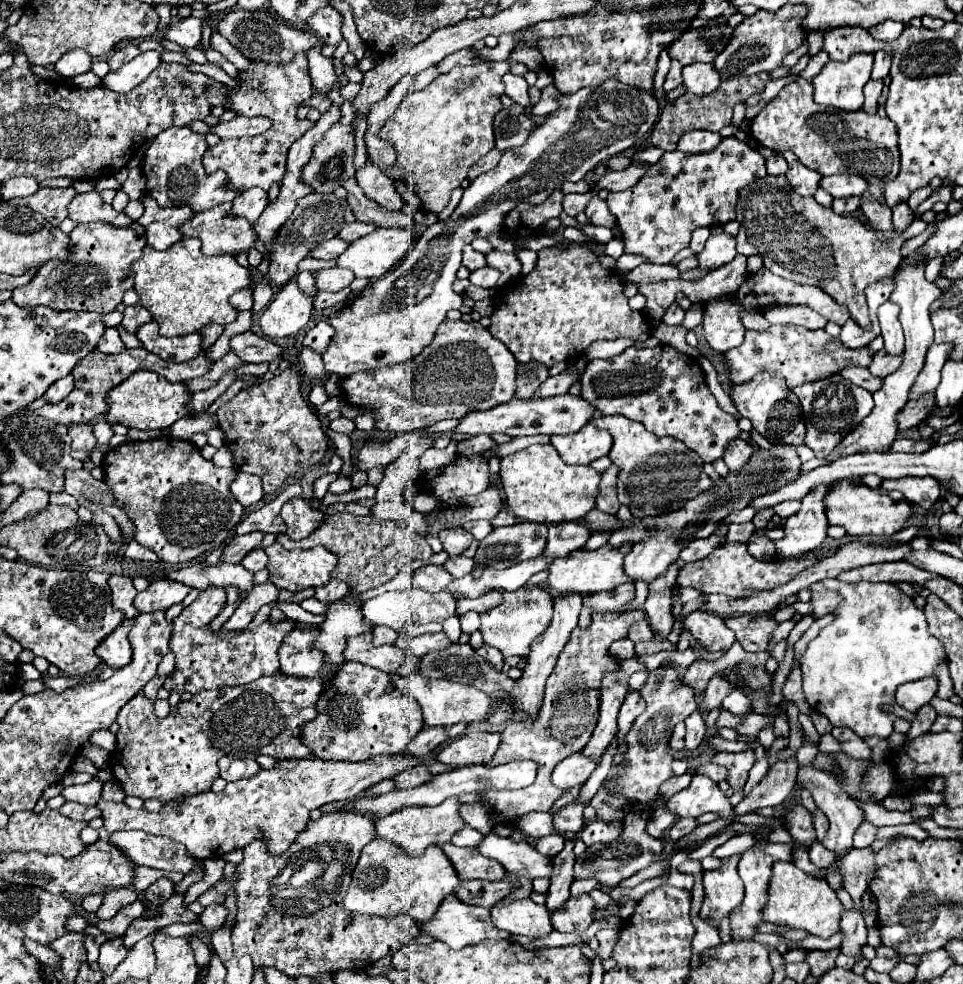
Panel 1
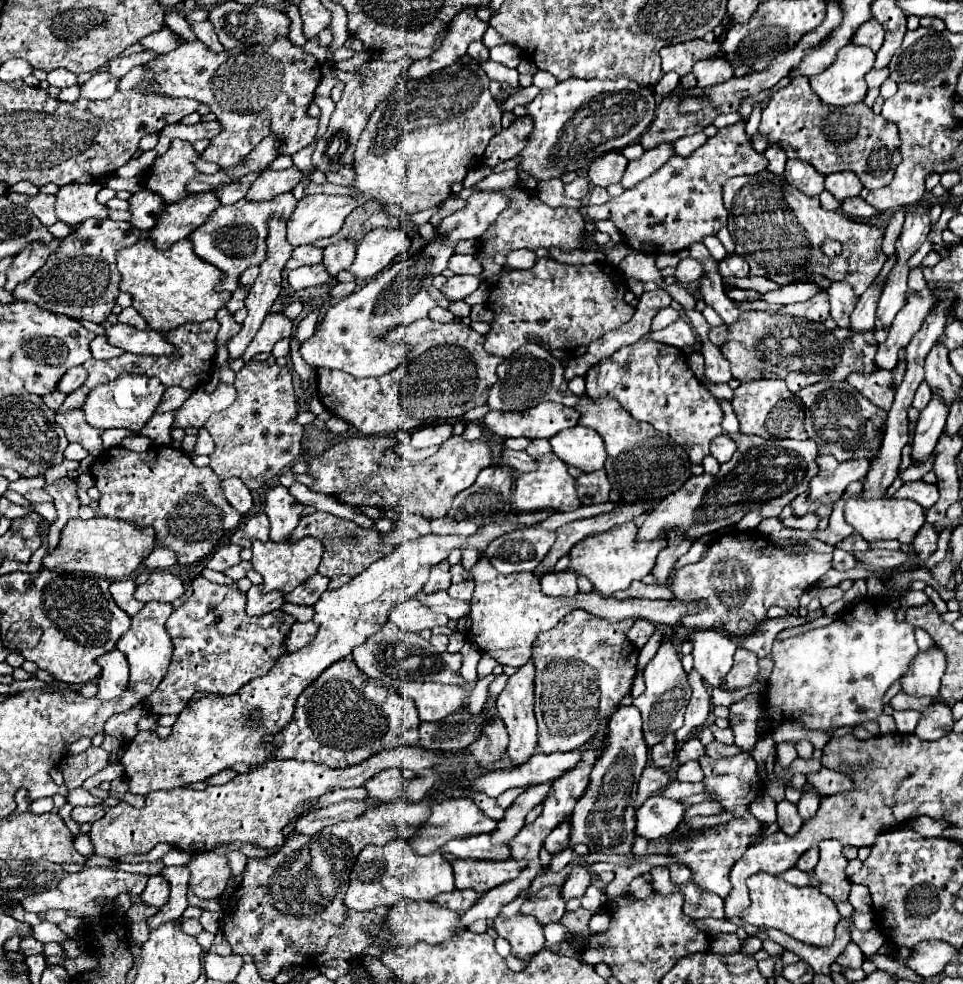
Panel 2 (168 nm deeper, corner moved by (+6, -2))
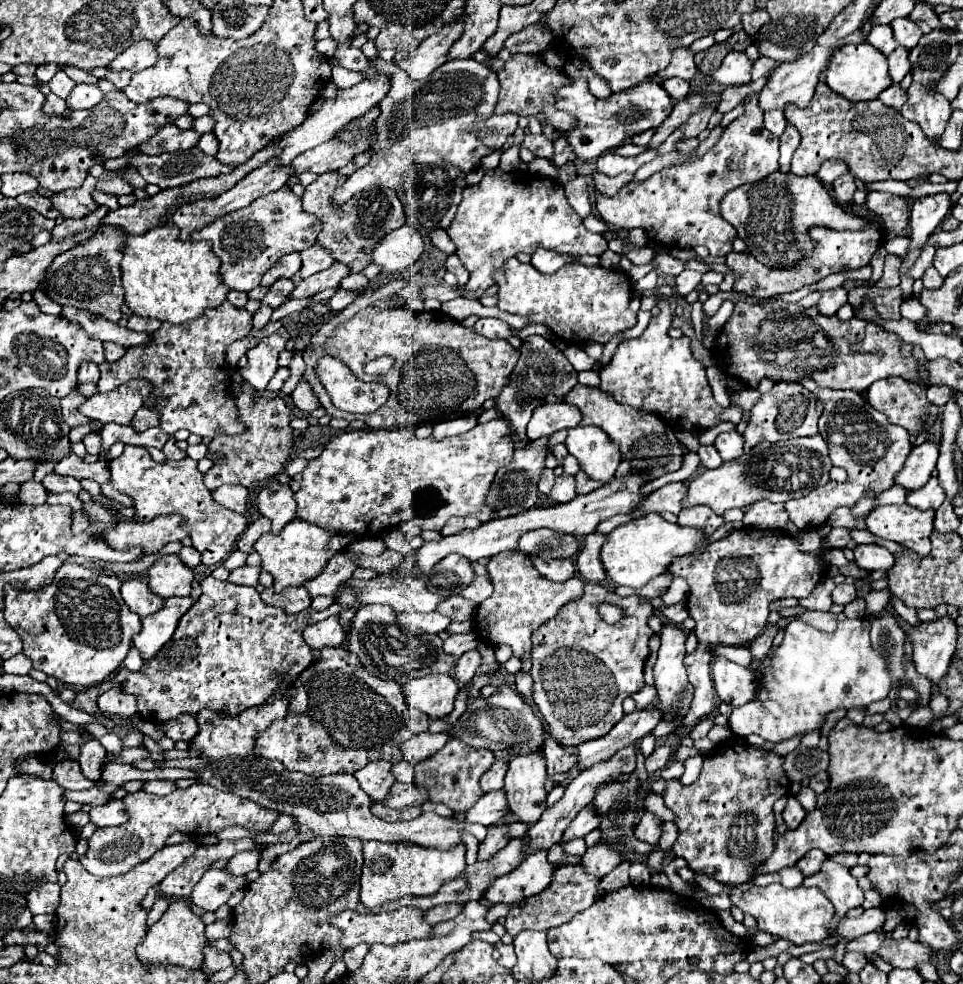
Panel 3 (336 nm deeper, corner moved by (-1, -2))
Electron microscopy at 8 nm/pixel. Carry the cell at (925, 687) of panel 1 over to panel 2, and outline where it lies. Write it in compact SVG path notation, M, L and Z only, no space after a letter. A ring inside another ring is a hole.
M934 644L926 652L918 652L918 658L914 658L910 670L902 676L902 690L912 696L936 698L944 670L946 658Z

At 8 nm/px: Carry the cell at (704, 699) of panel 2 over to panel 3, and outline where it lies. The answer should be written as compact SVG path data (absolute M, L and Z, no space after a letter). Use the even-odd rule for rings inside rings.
M741 528L727 538L707 546L697 558L677 558L671 564L671 574L683 576L689 582L689 616L697 622L697 650L685 658L689 682L695 686L695 698L683 728L693 728L701 718L715 710L715 688L711 680L711 654L709 648L717 644L749 646L753 638L761 636L767 628L769 604L779 598L807 598L813 588L823 580L821 556L797 548L799 540L785 530L759 530Z

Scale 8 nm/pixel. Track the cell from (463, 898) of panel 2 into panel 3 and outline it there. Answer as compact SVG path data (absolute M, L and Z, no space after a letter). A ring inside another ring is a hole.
M441 904L441 906L427 910L425 920L429 920L429 924L439 924L443 920L451 920L451 918L459 916L463 912L463 908L465 908L465 904Z

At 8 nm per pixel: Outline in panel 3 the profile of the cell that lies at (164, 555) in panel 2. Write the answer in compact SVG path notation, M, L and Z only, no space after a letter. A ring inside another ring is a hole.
M183 546L177 556L179 556L179 558L183 560L183 564L189 566L189 568L195 568L195 566L201 562L201 556L197 554L197 550L195 550L193 546Z

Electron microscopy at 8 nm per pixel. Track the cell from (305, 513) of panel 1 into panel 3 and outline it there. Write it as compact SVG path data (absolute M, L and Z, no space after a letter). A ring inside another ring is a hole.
M271 480L261 494L257 496L257 506L263 516L267 516L273 522L271 532L279 534L289 522L293 522L297 502L293 498L293 490L289 484L279 484L277 480Z

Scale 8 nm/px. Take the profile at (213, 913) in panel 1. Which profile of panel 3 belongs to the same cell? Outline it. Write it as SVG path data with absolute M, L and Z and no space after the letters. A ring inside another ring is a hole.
M245 850L245 852L237 852L235 856L231 856L227 860L225 872L231 876L245 876L251 870L257 870L257 862L259 862L261 852L259 850Z

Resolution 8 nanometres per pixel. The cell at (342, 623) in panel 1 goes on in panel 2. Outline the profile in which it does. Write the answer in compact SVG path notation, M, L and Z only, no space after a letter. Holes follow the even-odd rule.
M548 510L542 512L542 514L516 514L516 518L510 520L510 522L486 524L486 526L478 528L474 536L466 536L466 538L464 536L436 536L436 534L428 534L428 536L422 536L422 538L418 538L414 542L404 542L404 544L396 546L392 554L388 554L382 560L374 562L366 572L358 574L354 580L350 580L348 584L340 586L338 590L326 590L322 594L322 598L318 600L318 604L314 606L314 610L316 610L314 622L320 626L320 632L316 634L316 638L308 646L304 646L298 652L280 656L276 660L274 668L268 674L264 674L262 678L250 680L234 696L218 696L218 694L210 696L210 694L206 694L200 700L192 700L180 712L176 724L172 726L172 734L166 740L158 738L154 732L138 732L138 736L126 746L124 756L122 756L122 764L126 768L126 780L130 784L130 792L146 796L146 794L150 794L154 790L170 790L170 788L180 788L180 786L184 786L188 782L202 782L208 776L218 774L220 770L224 770L224 768L228 768L228 766L232 766L236 762L244 762L244 764L252 764L252 766L264 764L266 758L272 756L272 752L270 752L272 746L264 744L264 736L276 734L278 730L282 730L290 722L290 718L294 714L294 704L296 704L298 694L310 682L314 682L330 664L350 656L354 646L360 646L370 634L380 630L382 624L388 620L392 604L398 604L398 602L402 602L406 598L414 598L422 590L424 580L426 580L426 576L430 572L430 566L434 566L440 560L448 558L452 548L474 550L474 552L482 554L486 550L486 546L494 538L498 538L498 536L502 536L506 532L514 532L518 528L528 528L528 526L540 524L540 522L544 522L550 516L552 514Z

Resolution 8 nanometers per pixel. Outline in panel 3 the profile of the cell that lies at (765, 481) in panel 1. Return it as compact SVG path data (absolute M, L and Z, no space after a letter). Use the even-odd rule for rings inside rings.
M817 436L809 438L793 438L775 444L759 444L749 454L733 462L725 462L717 470L705 470L689 482L687 496L683 498L683 508L693 506L709 506L715 514L723 516L731 508L745 510L747 506L755 504L757 500L771 500L771 502L787 502L793 498L807 496L811 490L819 488L821 484L829 482L831 460L827 454L825 440Z

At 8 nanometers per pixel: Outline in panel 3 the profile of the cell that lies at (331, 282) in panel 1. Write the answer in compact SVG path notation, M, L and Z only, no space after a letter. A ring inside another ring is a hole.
M313 244L307 250L303 250L301 252L301 260L303 260L303 266L301 266L299 274L301 274L303 280L313 276L313 274L317 274L317 272L321 272L321 270L327 270L335 262L335 258L329 252L325 252L325 248L321 248L317 244Z

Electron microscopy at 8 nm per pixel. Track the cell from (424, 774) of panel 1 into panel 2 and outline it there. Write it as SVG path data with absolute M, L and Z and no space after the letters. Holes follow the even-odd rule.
M390 768L370 778L370 782L366 782L364 788L372 798L380 798L382 802L396 802L402 800L402 782L404 782L402 770Z

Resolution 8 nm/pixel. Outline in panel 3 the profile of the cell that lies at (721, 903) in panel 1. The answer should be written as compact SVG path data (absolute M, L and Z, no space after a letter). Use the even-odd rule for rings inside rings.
M731 738L729 742L721 744L717 752L705 756L703 770L693 784L683 786L677 780L667 782L663 798L665 804L675 812L675 822L681 830L677 842L671 846L673 854L681 856L687 862L687 866L697 874L707 874L723 884L743 884L745 878L749 878L751 864L757 866L757 862L763 862L773 852L773 802L785 796L787 792L789 780L785 778L781 756L761 748L753 748L743 738Z

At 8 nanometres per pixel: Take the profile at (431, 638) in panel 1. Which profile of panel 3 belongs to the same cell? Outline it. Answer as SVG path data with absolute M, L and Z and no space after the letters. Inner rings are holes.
M469 632L469 634L451 634L451 636L445 640L443 650L445 650L447 654L453 654L453 656L459 658L463 652L473 650L473 648L477 648L477 646L479 646L479 638L477 638L477 634L473 634L473 632Z

